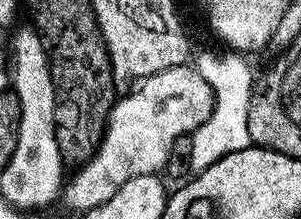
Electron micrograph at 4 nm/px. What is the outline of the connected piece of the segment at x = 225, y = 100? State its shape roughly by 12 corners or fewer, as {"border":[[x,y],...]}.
{"border":[[236,52],[200,54],[212,115],[190,135],[199,172],[250,144],[254,77]]}

